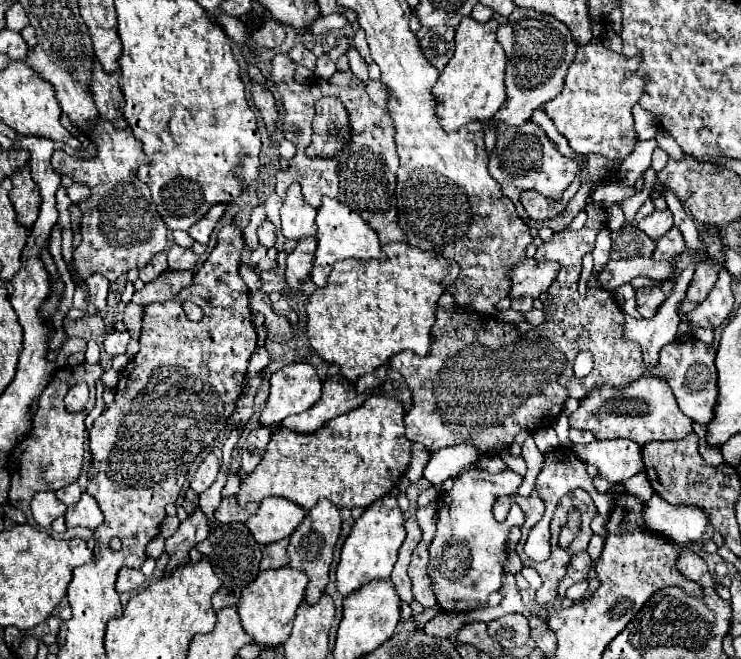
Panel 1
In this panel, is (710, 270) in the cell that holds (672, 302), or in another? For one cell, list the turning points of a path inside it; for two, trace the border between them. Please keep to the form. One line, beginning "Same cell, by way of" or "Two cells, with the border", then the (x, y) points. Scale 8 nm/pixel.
Two cells, with the border (683, 318), (679, 316), (678, 307), (682, 299), (685, 299), (687, 288), (695, 273), (696, 263)

